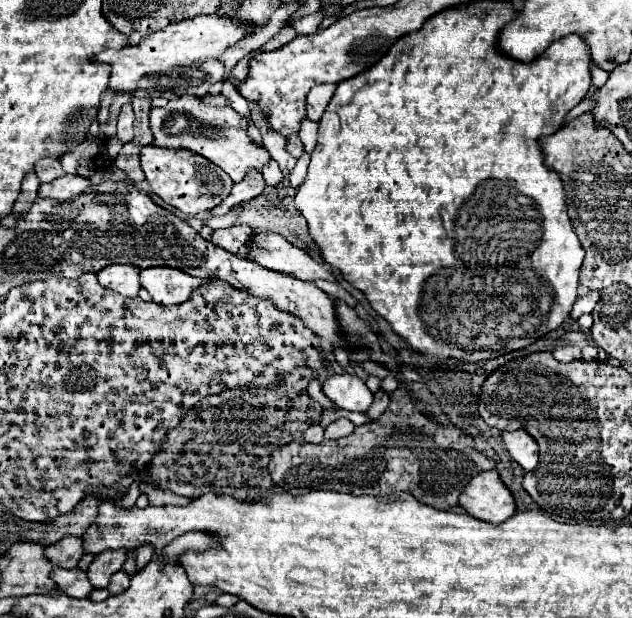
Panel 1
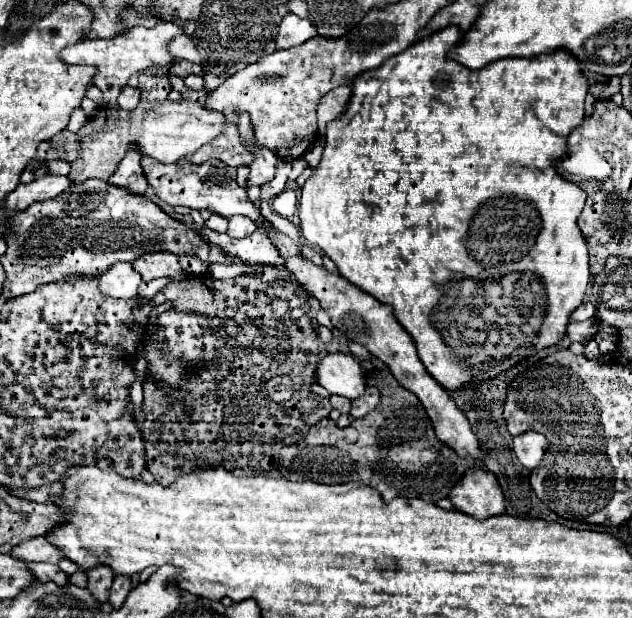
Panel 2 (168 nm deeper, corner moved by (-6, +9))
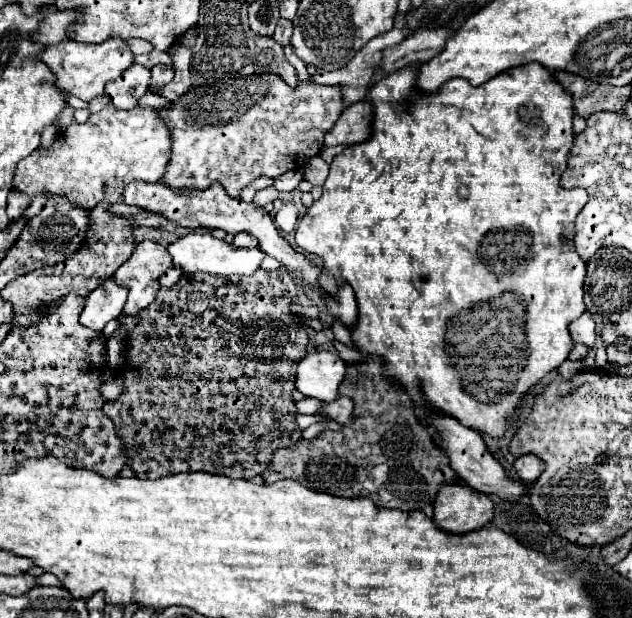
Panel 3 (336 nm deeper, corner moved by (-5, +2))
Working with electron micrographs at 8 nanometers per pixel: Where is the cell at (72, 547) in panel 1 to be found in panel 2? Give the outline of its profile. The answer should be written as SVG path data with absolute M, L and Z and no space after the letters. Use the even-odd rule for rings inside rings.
M42 536L24 540L22 544L14 546L10 550L10 556L14 556L16 560L22 560L22 562L54 562L54 564L58 564L62 560L62 552L58 552L58 548L50 548L50 544L46 544L46 540L42 540Z

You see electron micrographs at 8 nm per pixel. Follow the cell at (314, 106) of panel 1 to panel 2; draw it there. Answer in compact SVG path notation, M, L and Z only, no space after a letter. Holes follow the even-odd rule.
M344 86L344 88L336 88L334 92L328 92L322 98L322 104L318 104L318 128L320 128L320 136L326 134L328 122L342 118L342 114L346 112L346 106L350 102L350 96L352 96L352 88Z

